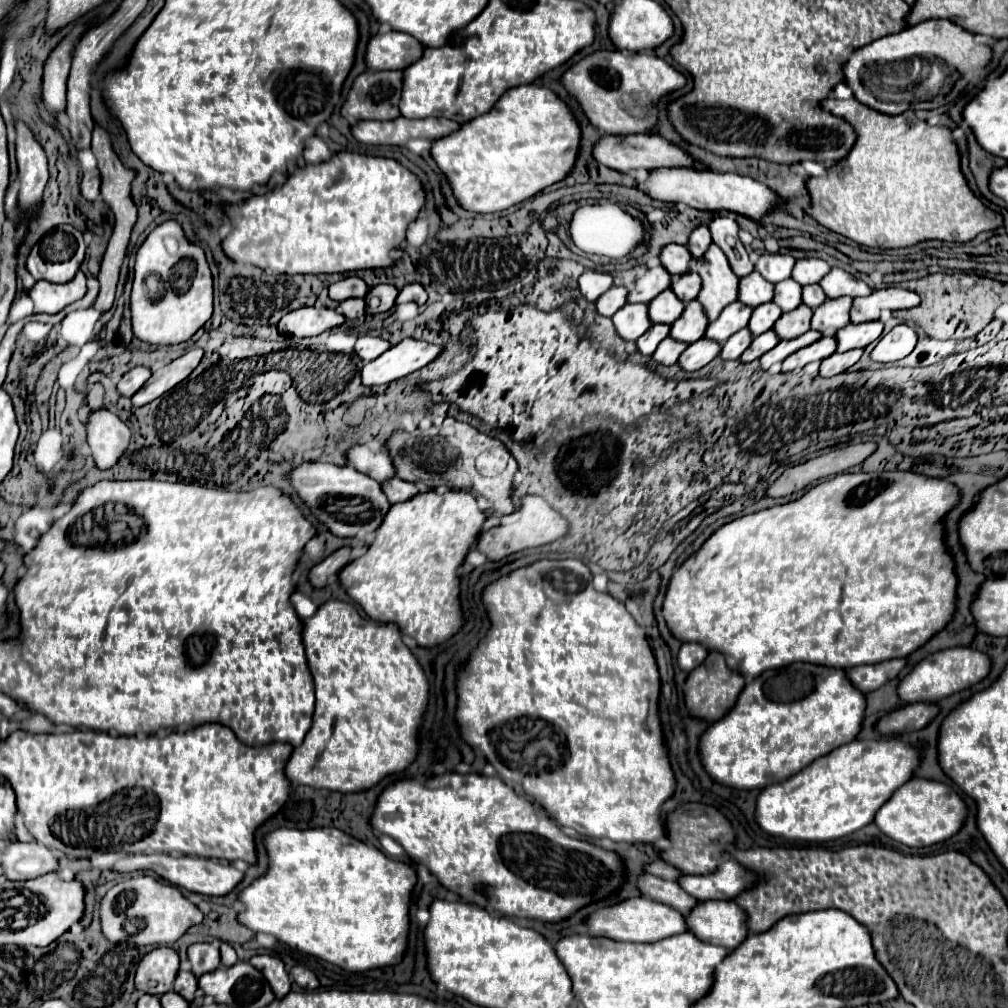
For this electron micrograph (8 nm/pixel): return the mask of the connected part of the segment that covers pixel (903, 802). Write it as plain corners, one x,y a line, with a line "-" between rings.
914,778
906,786
898,788
898,792
894,792
894,796
884,804
884,808
878,810
874,822
888,838
906,846
922,848
944,842
958,834
966,822
966,816
968,806
954,788
946,786
944,782

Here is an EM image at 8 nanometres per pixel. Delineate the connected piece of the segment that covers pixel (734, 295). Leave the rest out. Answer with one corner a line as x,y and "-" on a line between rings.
712,244
702,260
696,260
696,272
702,276
702,292
698,300
706,308
708,320
716,320
720,312
738,300
738,276
732,272
726,254

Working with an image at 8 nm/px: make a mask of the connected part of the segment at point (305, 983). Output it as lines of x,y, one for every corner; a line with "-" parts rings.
294,966
292,972
290,972
290,976
292,976
292,980
294,980
298,986
302,986
302,988
306,988
306,990
316,990
316,988
320,986
316,974
314,974
312,970
304,968
304,966

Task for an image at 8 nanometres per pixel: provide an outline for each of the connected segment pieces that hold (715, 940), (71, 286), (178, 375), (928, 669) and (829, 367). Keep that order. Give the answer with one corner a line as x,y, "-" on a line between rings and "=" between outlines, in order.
698,902
686,920
690,920
690,932
702,942
730,950
738,948
748,936
746,912
736,902
=
76,272
76,276
66,284
52,284
52,282
36,282
30,298
34,302
34,312
44,314
58,314
64,306
80,300
86,294
86,276
84,272
=
194,348
194,350
186,352
184,356
176,358
174,362
170,362
168,366
156,370
150,376
150,380
132,396
132,404
134,406
150,404
152,400
156,400
162,394
166,394
168,390
172,390
176,384
180,384
182,380
186,380
192,374
192,370
200,364
202,356
204,356
204,350
=
948,648
936,652
934,656
928,656
918,666
914,666
914,670
900,682
898,694
904,702
936,702
946,696
952,696
954,692
966,690
982,682
990,674
990,670
992,670
992,660
988,654
972,648
=
850,350
850,352
844,352
844,354
834,354
826,360
822,360
822,366
820,366
820,376
824,378
830,378
830,376
836,376
840,372
846,372
848,368
852,368
860,358
862,358
864,350

